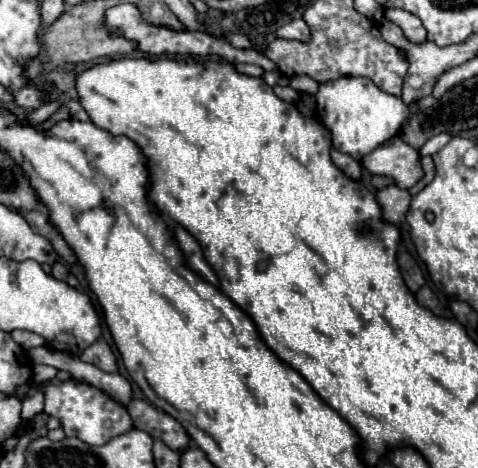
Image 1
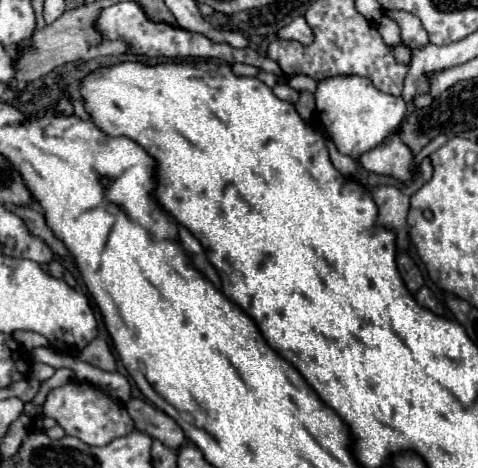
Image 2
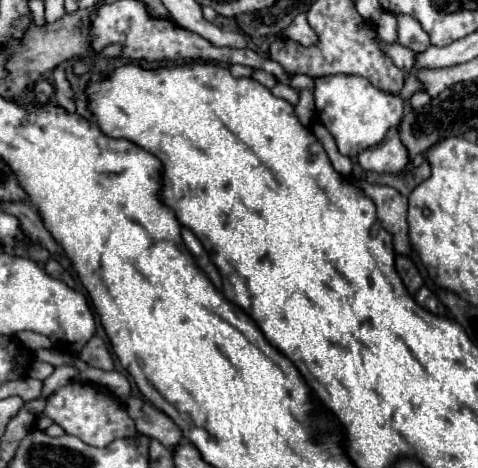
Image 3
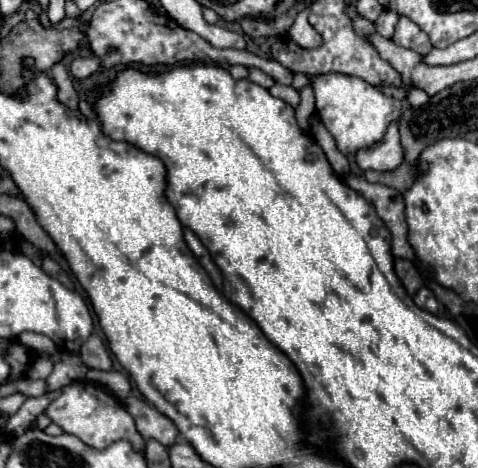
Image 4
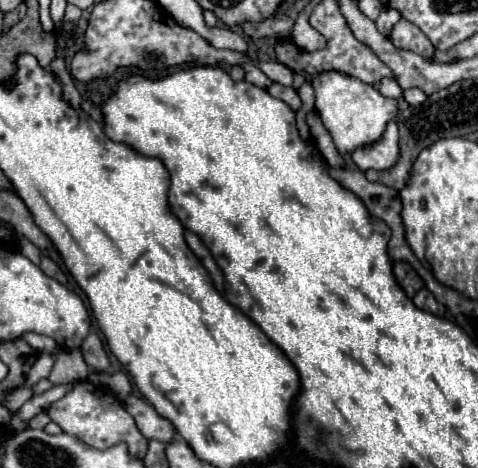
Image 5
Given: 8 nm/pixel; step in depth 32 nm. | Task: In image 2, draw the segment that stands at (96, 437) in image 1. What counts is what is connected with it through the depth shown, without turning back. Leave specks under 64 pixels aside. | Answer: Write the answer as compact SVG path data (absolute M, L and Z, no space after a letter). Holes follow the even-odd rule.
M70 380L60 388L52 388L46 396L42 414L54 418L68 436L76 436L90 446L104 446L116 436L126 436L134 430L134 422L128 416L124 404L118 406L118 402L110 398L106 392L102 394L100 388L80 380Z

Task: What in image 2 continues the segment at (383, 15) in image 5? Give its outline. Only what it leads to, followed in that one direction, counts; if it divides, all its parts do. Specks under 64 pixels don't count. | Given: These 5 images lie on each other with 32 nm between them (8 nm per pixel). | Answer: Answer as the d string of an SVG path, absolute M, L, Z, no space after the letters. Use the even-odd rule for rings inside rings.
M382 16L382 20L378 22L378 32L382 34L384 42L390 44L390 46L400 46L400 44L404 44L402 38L400 38L400 28L398 28L398 24L396 24L394 20L390 20L388 16Z

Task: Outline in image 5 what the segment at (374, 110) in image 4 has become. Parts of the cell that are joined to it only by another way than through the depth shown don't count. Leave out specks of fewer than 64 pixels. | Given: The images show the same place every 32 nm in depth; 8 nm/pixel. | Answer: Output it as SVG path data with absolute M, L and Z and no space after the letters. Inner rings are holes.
M322 72L310 82L316 94L316 112L334 138L340 154L352 154L356 148L380 140L386 124L398 114L398 100L382 96L374 86L364 84L354 76L344 76L342 72Z

